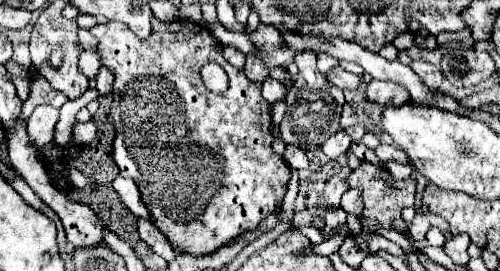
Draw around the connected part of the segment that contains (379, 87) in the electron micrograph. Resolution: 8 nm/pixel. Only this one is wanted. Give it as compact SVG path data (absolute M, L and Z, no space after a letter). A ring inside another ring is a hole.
M371 81L367 85L367 101L369 103L377 103L377 105L391 105L391 107L399 107L409 103L409 93L397 85L397 83L385 83L385 81Z

